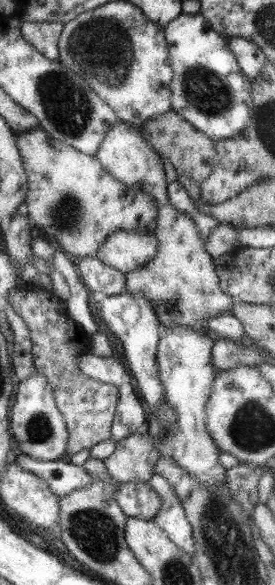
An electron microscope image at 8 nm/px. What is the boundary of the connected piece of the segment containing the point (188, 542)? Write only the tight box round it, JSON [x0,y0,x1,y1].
[149,474,196,557]

